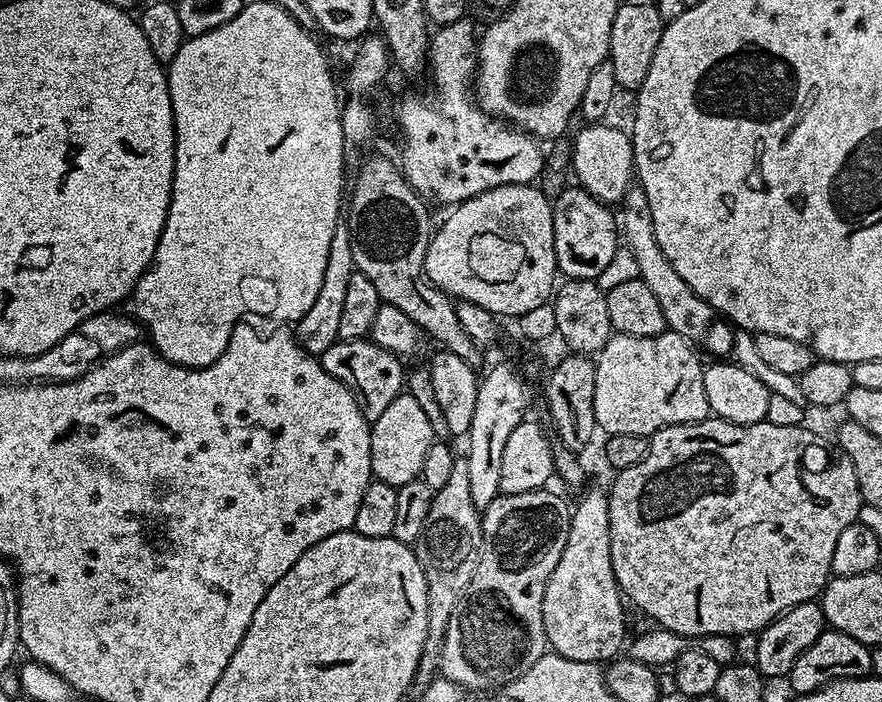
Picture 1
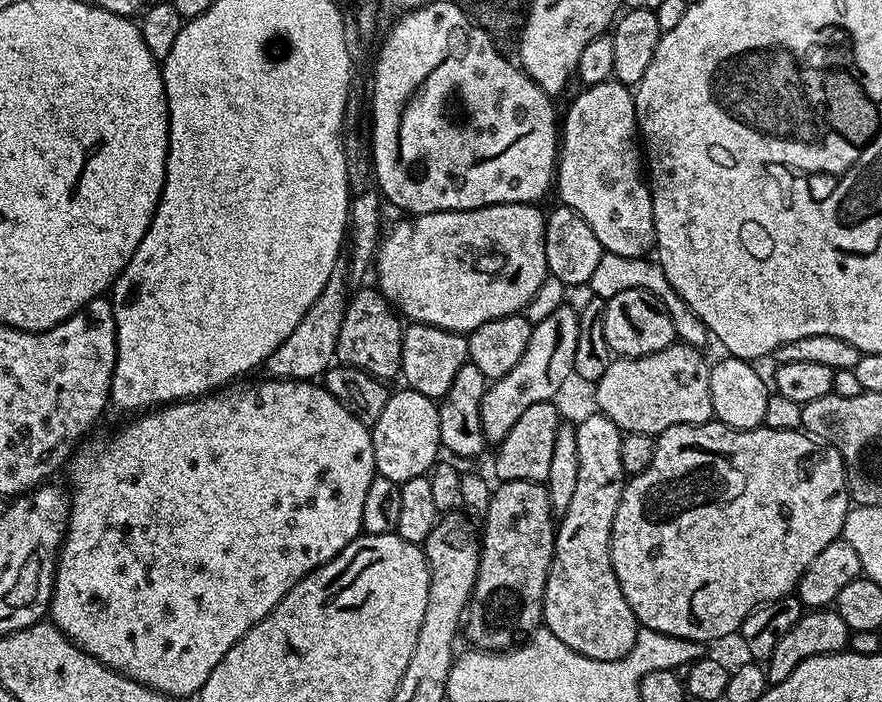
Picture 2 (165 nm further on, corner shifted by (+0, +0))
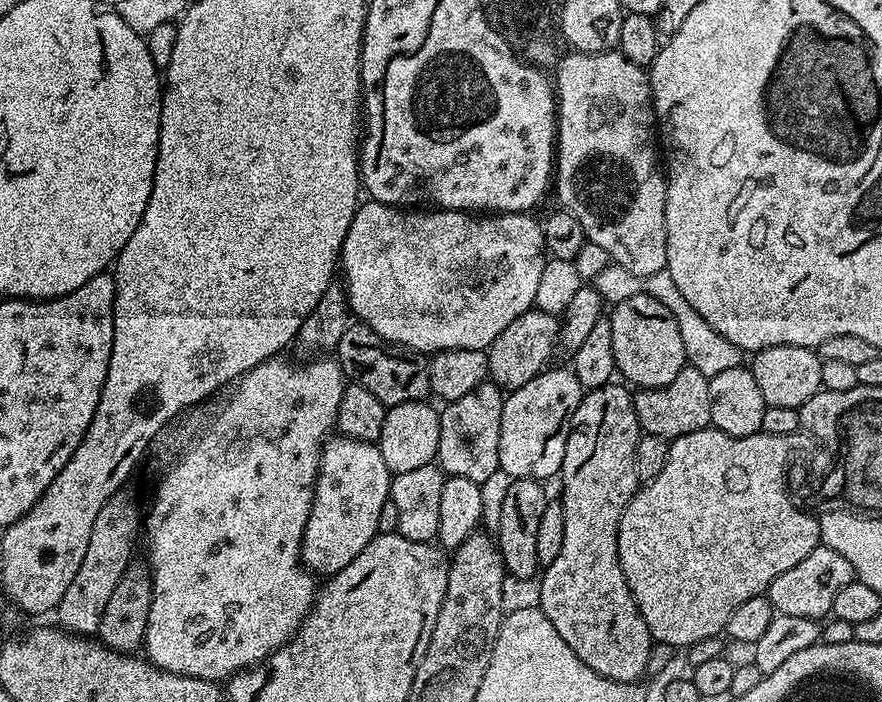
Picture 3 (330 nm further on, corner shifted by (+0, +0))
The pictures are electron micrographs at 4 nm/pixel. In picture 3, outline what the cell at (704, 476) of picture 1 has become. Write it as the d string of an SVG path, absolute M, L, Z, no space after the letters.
M711 426L694 430L685 436L676 437L669 443L666 466L662 466L662 474L658 474L658 478L647 481L632 497L620 519L618 558L634 602L656 644L667 644L679 650L687 644L700 644L703 640L718 635L719 632L721 635L728 627L730 614L734 614L734 610L738 610L742 602L755 596L765 595L774 578L778 578L778 574L798 566L798 562L802 562L802 558L806 558L810 550L821 547L820 521L808 520L808 516L800 516L800 512L796 512L796 508L792 508L792 504L784 500L784 488L780 488L780 468L784 468L784 452L788 452L788 440L764 440L762 431L752 436L731 436Z

